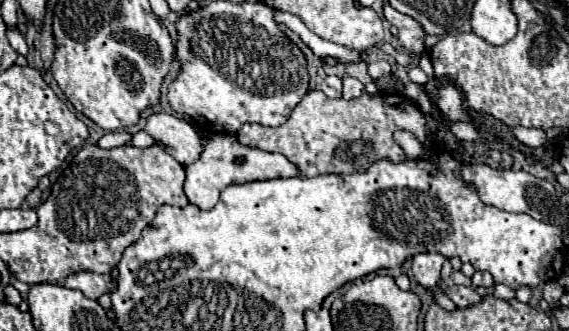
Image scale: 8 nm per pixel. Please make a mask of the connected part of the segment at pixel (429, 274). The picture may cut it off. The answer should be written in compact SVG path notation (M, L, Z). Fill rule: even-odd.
M417 254L413 256L413 276L415 280L433 294L435 302L439 306L443 306L445 310L453 310L455 304L443 296L443 292L439 290L439 280L441 280L441 264L445 262L445 258L441 254Z

